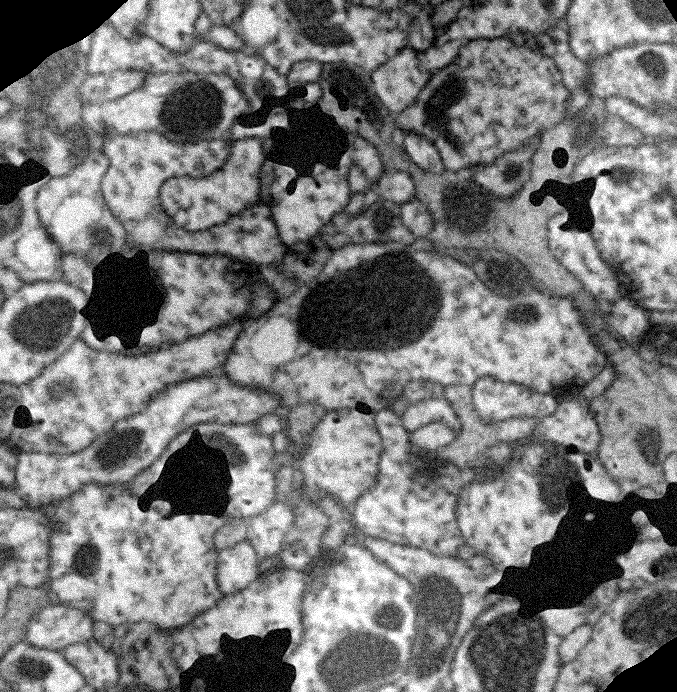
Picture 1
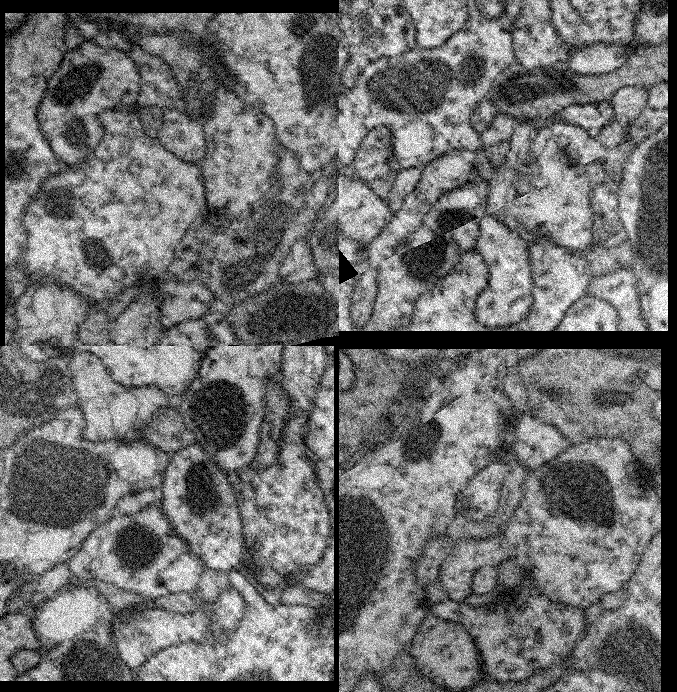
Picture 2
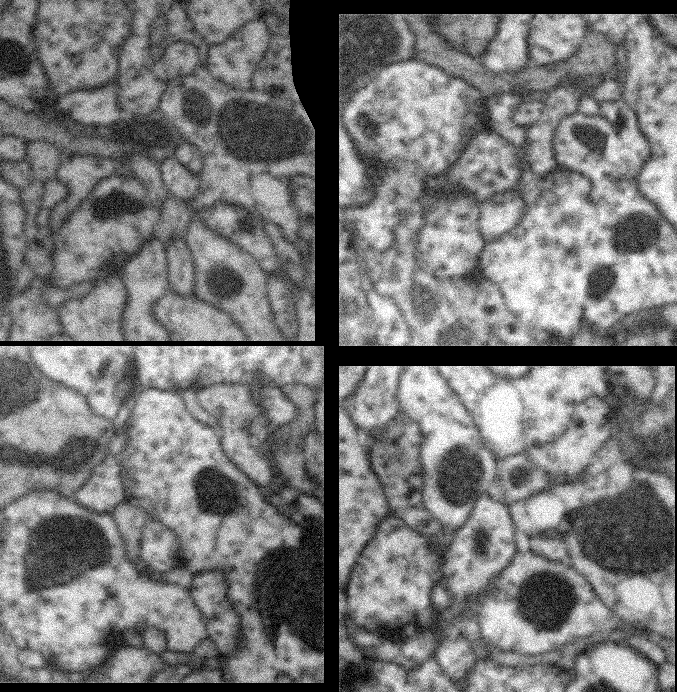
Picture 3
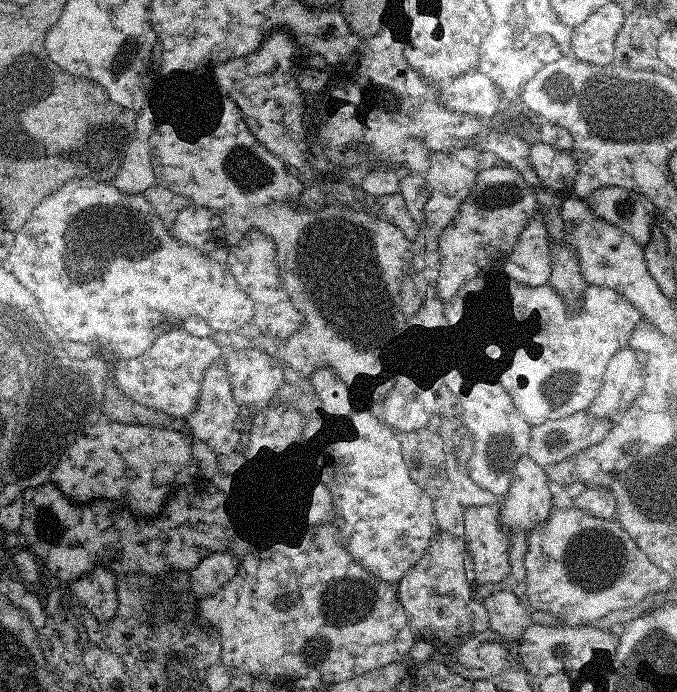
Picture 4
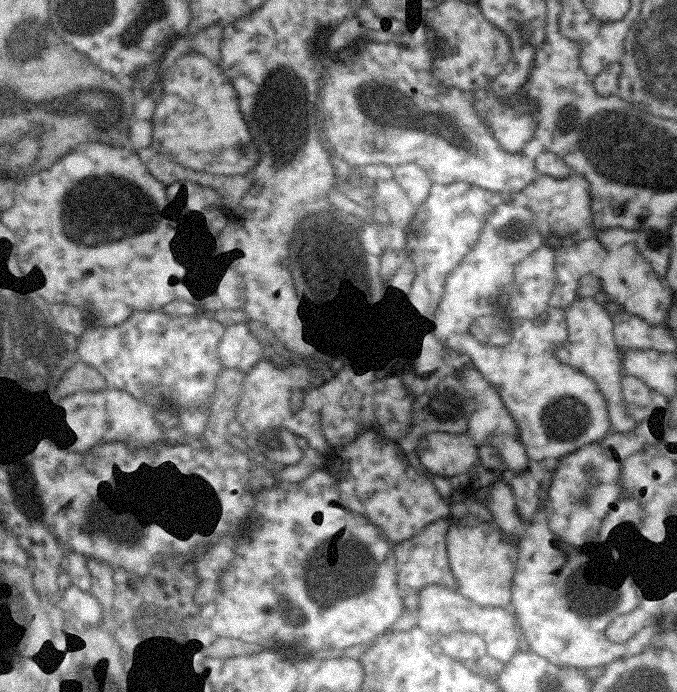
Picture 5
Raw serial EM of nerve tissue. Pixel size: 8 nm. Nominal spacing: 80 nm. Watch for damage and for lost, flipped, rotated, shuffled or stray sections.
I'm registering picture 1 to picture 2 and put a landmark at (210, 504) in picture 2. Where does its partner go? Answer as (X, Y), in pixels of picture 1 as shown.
(43, 337)

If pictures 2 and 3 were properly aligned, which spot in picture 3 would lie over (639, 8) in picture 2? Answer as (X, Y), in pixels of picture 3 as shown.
(33, 63)

